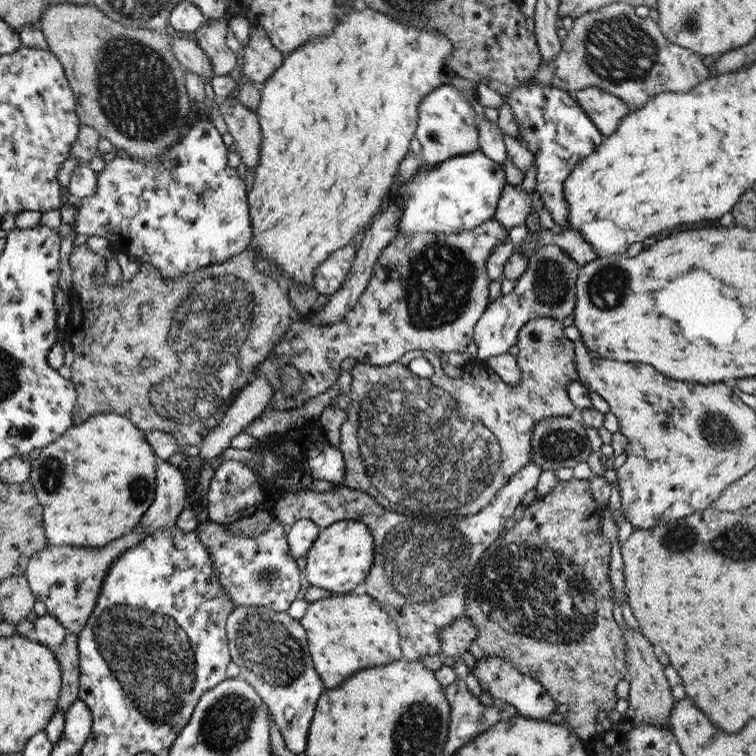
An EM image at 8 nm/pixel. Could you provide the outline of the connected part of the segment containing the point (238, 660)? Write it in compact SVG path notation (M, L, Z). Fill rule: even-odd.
M238 606L228 615L225 629L231 662L240 668L240 677L255 688L255 692L274 716L286 748L295 755L302 754L307 747L308 729L316 710L316 702L324 692L324 684L314 669L311 653L308 652L306 632L300 626L300 621L290 618L287 612L274 612L272 608Z

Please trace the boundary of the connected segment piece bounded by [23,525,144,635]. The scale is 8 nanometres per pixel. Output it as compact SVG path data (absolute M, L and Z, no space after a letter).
M137 525L132 531L104 547L44 547L29 560L28 570L23 575L27 578L36 600L46 607L47 614L56 617L68 632L79 635L98 602L108 568L120 554L140 544L143 539L144 533L140 525Z

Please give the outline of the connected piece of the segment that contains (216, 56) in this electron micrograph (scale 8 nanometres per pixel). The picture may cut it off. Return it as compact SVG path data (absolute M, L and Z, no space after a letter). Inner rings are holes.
M223 18L210 20L193 34L197 45L209 56L215 76L231 76L238 66L238 58L226 45L227 21Z

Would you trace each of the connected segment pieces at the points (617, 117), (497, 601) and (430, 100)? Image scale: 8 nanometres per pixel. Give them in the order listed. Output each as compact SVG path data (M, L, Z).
M585 88L573 96L604 136L616 132L621 120L630 113L630 107L622 99L601 88Z
M572 477L570 480L560 481L546 495L539 495L532 503L525 507L523 517L520 522L509 525L508 530L502 531L502 536L494 544L486 548L482 554L476 568L472 570L466 586L466 610L464 615L478 627L478 637L468 648L468 652L474 655L477 660L487 658L487 656L497 656L497 658L509 661L514 668L521 674L530 675L538 680L547 690L548 695L558 704L565 714L565 723L563 724L570 732L574 732L581 741L586 742L596 736L596 722L598 722L598 711L606 711L607 716L615 709L617 695L615 694L617 684L625 680L625 641L623 640L622 628L612 617L614 604L610 600L611 586L609 583L609 564L610 564L610 544L608 538L604 538L602 528L600 528L600 516L602 509L606 507L596 507L592 490L590 489L590 479L577 479Z
M448 84L440 85L427 94L420 102L415 137L422 145L420 167L426 169L434 169L435 165L450 160L450 157L479 151L479 122L462 91Z

